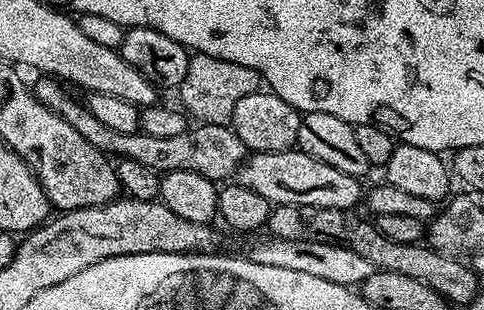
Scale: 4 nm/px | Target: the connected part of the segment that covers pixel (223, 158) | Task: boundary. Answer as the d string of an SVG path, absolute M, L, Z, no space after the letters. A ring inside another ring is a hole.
M40 78L36 88L34 84L37 102L54 110L54 114L66 118L66 122L70 122L70 126L74 126L74 130L78 130L78 134L82 134L82 138L90 142L90 146L100 149L112 158L142 162L142 166L150 166L150 170L154 170L157 174L174 170L190 170L194 174L202 174L211 180L224 182L235 177L245 156L249 155L242 138L238 138L236 131L226 124L192 126L187 132L178 134L175 138L150 138L150 134L139 130L130 134L118 134L118 130L110 130L110 126L98 122L98 118L90 114L87 103L80 101L79 104L71 94L73 95L61 81L55 78Z

